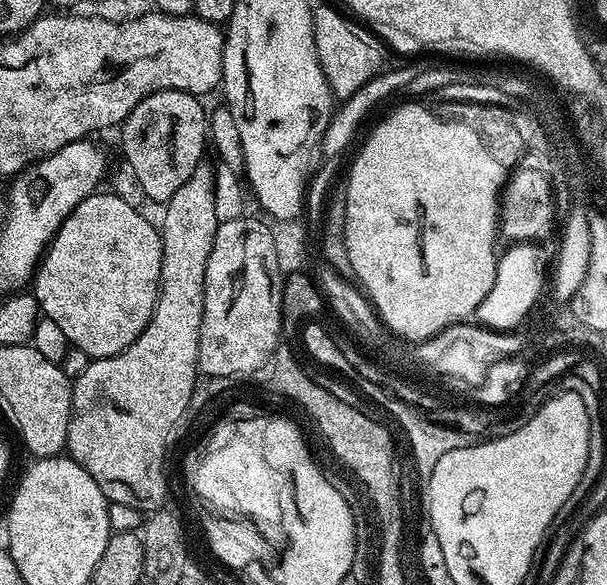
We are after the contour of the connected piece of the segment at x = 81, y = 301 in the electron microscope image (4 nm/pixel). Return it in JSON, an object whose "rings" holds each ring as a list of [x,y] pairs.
{"rings":[[[96,191],[89,194],[84,201],[77,203],[75,210],[63,220],[61,227],[55,233],[55,238],[47,244],[47,250],[43,252],[43,257],[39,260],[39,268],[35,270],[33,278],[33,286],[35,285],[33,294],[39,305],[40,314],[53,319],[53,323],[57,323],[57,327],[61,327],[61,331],[65,331],[68,342],[74,348],[85,351],[88,358],[91,359],[117,355],[122,349],[132,345],[141,335],[141,331],[145,331],[159,298],[159,276],[161,275],[161,259],[163,258],[163,239],[156,222],[154,225],[141,210],[134,209],[125,198],[118,197],[115,193],[103,192]]]}

